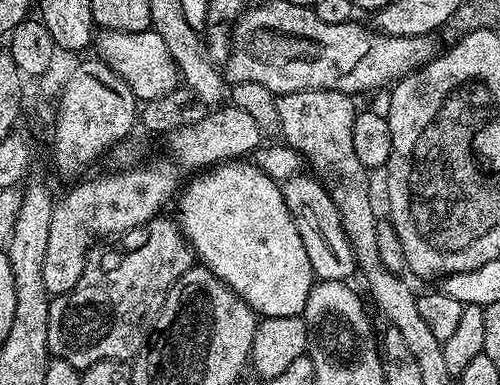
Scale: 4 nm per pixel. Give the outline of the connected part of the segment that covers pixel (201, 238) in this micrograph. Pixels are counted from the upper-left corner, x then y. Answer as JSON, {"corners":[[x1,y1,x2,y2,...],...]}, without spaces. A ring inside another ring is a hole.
{"corners":[[217,165,201,173,200,178,183,185,178,196,180,231,191,244,195,259,209,268,223,284,233,288,253,312,261,317,299,316,314,283,310,258,306,258,306,246,302,246,302,238,298,234,298,226,294,226,294,218,290,218,290,210,286,210,280,184,255,165,242,165]]}

